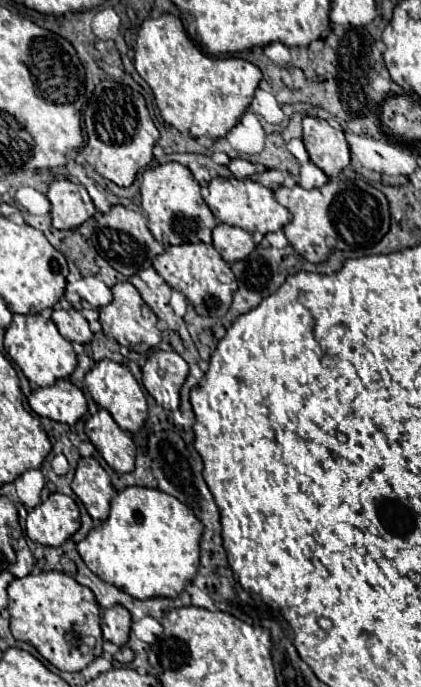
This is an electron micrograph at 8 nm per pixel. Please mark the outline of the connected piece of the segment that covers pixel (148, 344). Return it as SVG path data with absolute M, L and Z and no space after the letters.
M121 282L121 284L115 284L111 290L113 290L111 304L99 310L99 322L103 326L103 332L133 352L147 352L151 348L157 348L161 342L161 330L157 328L157 316L143 302L137 288L131 282Z

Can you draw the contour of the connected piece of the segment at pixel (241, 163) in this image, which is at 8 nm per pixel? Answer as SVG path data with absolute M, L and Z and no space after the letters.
M235 158L235 160L231 160L231 162L227 164L227 168L231 170L231 174L233 174L235 178L247 178L247 176L255 174L255 166L253 166L251 162L243 160L243 158Z

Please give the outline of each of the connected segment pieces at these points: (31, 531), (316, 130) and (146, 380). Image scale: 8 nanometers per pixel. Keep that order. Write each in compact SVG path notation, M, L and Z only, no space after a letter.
M55 492L29 512L25 532L41 546L59 546L73 536L79 526L81 518L75 500Z
M313 116L303 118L303 144L311 162L329 178L337 176L351 162L349 144L343 136L343 130L331 128L325 120Z
M155 350L141 370L145 390L161 406L179 408L179 390L189 372L187 362L177 352Z

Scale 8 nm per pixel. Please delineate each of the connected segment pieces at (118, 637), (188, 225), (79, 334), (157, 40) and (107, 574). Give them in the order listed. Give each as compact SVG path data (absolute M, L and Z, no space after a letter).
M111 606L103 612L101 620L103 638L115 646L125 646L131 632L131 614L123 606Z
M169 162L169 164L161 164L153 170L145 170L143 180L141 180L141 208L143 208L143 214L149 218L151 234L161 244L185 244L185 242L211 244L211 230L215 228L215 218L213 218L209 206L205 204L205 200L201 196L201 188L199 188L197 180L191 176L189 168L185 168L177 162Z
M55 308L51 314L51 320L55 322L57 330L71 342L79 342L79 344L87 344L93 338L93 332L89 330L87 320L81 316L81 312L77 312L75 308L71 310L63 310L63 308Z
M177 16L147 18L135 42L135 70L151 86L163 120L195 138L221 138L243 116L263 78L261 70L240 57L209 58L191 44Z
M129 486L117 492L117 496L111 500L109 518L103 522L101 528L93 528L87 538L77 544L77 550L93 574L97 574L103 582L109 582L115 588L127 592L129 596L135 596L139 600L155 596L177 598L185 590L185 586L195 578L195 572L199 568L201 534L201 520L175 496L145 486Z

